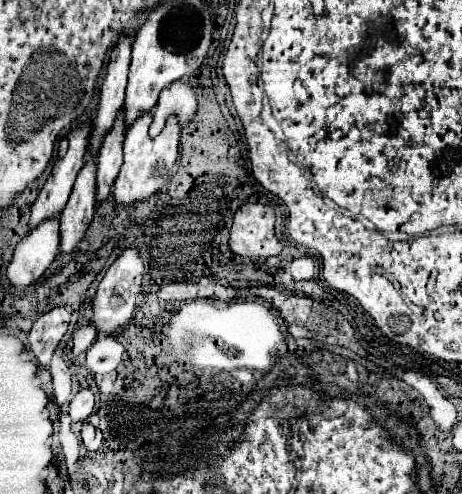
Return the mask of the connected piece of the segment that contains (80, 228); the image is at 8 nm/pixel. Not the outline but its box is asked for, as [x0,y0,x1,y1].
[60,158,96,250]

